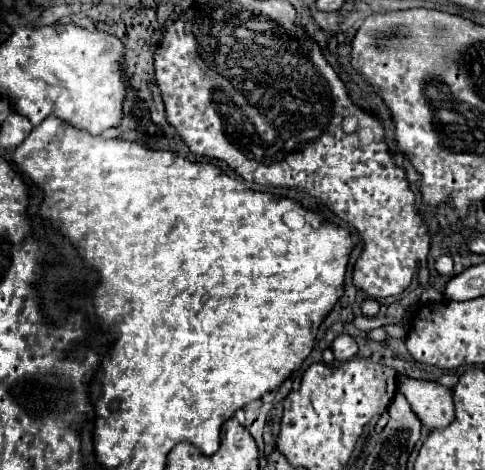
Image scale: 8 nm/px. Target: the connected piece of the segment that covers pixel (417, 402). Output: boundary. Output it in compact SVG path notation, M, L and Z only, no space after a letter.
M400 376L398 392L406 396L412 412L416 412L418 420L426 428L446 428L454 420L454 402L450 388L444 388L436 382Z

